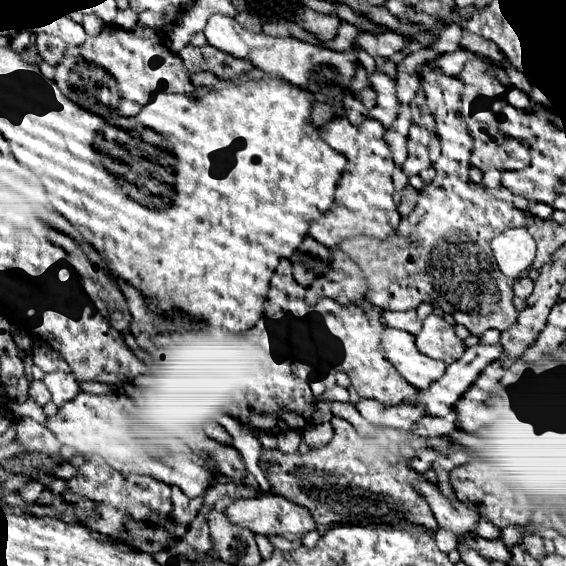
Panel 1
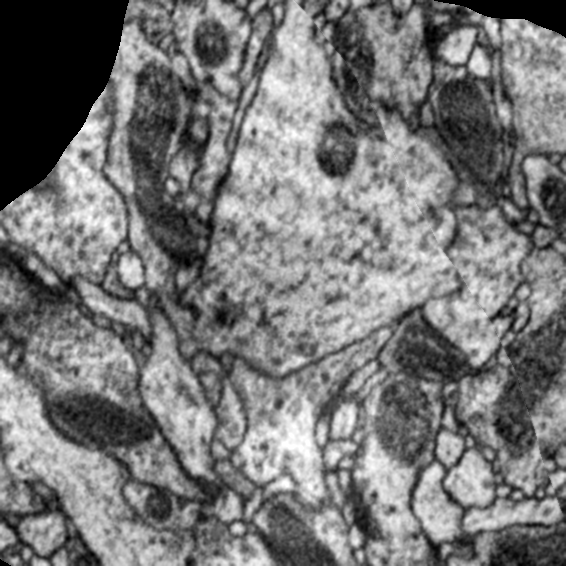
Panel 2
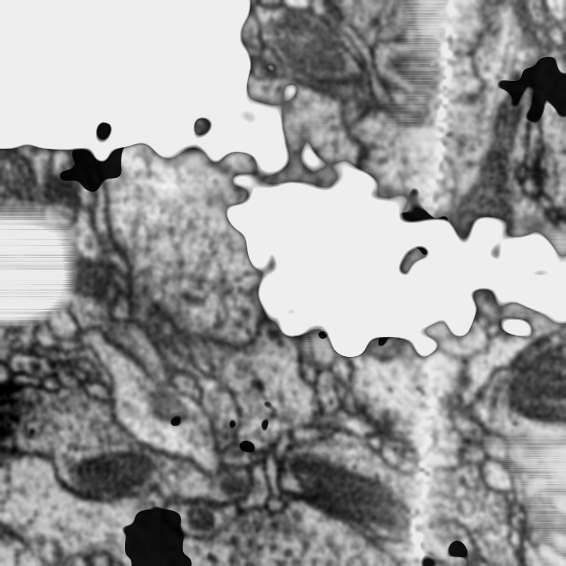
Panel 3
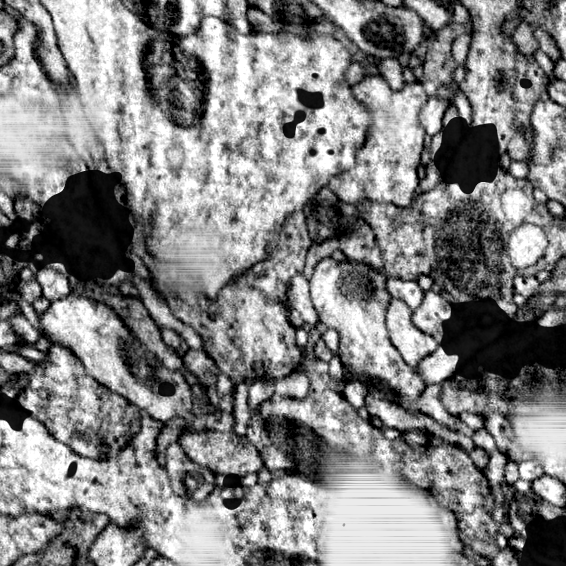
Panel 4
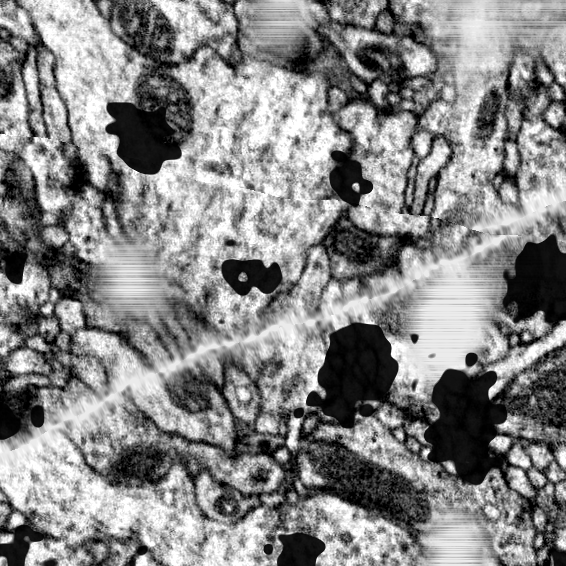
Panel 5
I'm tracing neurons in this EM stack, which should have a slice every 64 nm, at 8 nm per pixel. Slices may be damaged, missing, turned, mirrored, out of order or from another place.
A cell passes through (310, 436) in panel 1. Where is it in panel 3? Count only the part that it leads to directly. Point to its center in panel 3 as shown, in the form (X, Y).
(362, 426)

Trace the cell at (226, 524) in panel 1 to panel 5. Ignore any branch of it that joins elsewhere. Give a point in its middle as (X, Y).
(218, 503)

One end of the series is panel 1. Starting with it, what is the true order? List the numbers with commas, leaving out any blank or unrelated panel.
1, 4, 5, 3, 2

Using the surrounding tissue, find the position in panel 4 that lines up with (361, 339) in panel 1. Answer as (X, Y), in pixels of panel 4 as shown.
(357, 298)

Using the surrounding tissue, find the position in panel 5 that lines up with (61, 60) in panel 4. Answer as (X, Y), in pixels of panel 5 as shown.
(50, 83)

